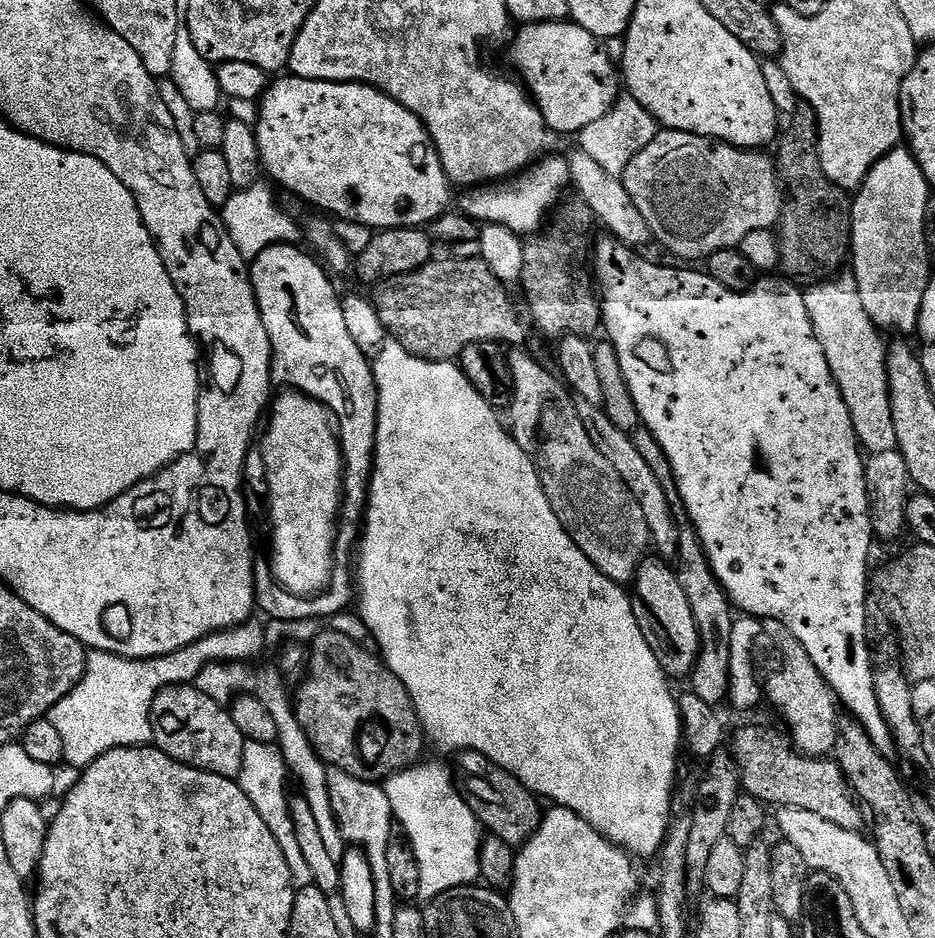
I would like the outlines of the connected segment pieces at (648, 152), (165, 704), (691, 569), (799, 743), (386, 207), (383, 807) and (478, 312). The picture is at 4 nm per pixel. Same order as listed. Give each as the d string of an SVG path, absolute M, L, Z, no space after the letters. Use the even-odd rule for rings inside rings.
M660 130L624 167L622 183L632 205L638 214L642 214L653 241L657 240L662 247L669 248L684 260L703 261L710 254L740 246L743 239L756 230L766 231L777 225L786 196L780 193L780 180L776 177L777 161L772 161L766 153L764 150L734 148L731 144L689 132Z
M178 684L174 688L163 688L150 705L152 722L151 743L160 751L191 768L200 768L204 772L213 772L219 776L235 777L244 753L245 738L234 726L231 715L221 705L215 704L205 694L193 686Z
M681 535L679 555L680 570L684 574L684 580L682 576L684 596L688 600L693 619L698 625L698 636L702 641L694 671L690 676L690 681L692 680L690 692L691 695L697 696L702 702L712 706L717 703L716 696L722 695L723 697L729 691L728 635L731 633L734 621L734 608L724 593L724 587L718 583L715 574L712 573L708 555L704 553L704 548L696 535Z
M777 620L763 621L763 633L768 639L772 638L779 646L782 656L785 659L786 672L776 672L772 676L772 681L766 684L766 700L780 711L780 716L784 719L784 724L788 727L788 732L792 735L791 747L795 751L813 758L833 747L834 741L838 736L838 719L836 720L836 710L833 707L836 700L832 690L822 679L820 671L810 661L810 656L805 648L782 622ZM791 682L794 682L800 689L808 688L816 690L819 696L796 696L796 688Z
M284 74L276 79L273 79L271 83L269 83L268 87L264 89L263 97L258 104L258 115L254 127L256 129L256 141L258 142L258 150L260 151L260 163L262 165L263 171L267 173L267 175L269 172L269 174L272 175L273 178L276 179L277 182L280 183L286 191L293 192L293 194L296 195L298 199L305 200L306 203L313 204L314 207L321 208L322 211L329 212L330 215L337 216L337 218L340 220L353 220L353 222L356 224L365 224L366 227L372 228L368 230L383 230L386 228L419 229L421 226L431 225L432 221L440 219L441 216L445 215L445 213L449 211L449 178L435 163L428 164L428 159L431 161L434 156L433 149L429 147L430 141L428 138L428 131L424 129L424 124L421 122L421 120L419 120L419 118L417 118L417 116L413 112L411 112L410 110L406 110L404 107L402 107L401 104L398 104L389 99L389 97L385 95L384 92L379 92L376 88L371 88L371 86L368 84L335 84L334 82L330 82L329 80L307 80L306 78L302 78L301 76L294 76L291 74Z
M332 774L327 777L327 789L339 835L341 837L344 835L350 843L364 848L365 854L368 855L368 864L372 867L372 876L376 879L375 887L381 893L382 891L386 894L391 893L392 883L386 850L388 841L394 836L394 817L383 787L376 782L356 780L352 776L343 774Z
M433 258L428 261L424 267L414 270L410 274L402 274L395 276L389 280L385 280L383 284L375 289L376 296L374 295L374 307L377 315L380 316L380 327L384 329L385 333L395 343L404 347L407 352L414 354L423 360L439 360L441 362L452 362L457 358L464 355L469 348L479 345L481 342L488 342L484 340L508 340L512 336L512 332L516 332L520 328L520 324L516 321L516 316L512 313L512 306L508 302L505 285L500 283L500 280L488 269L488 265L480 258L475 260L439 260Z

